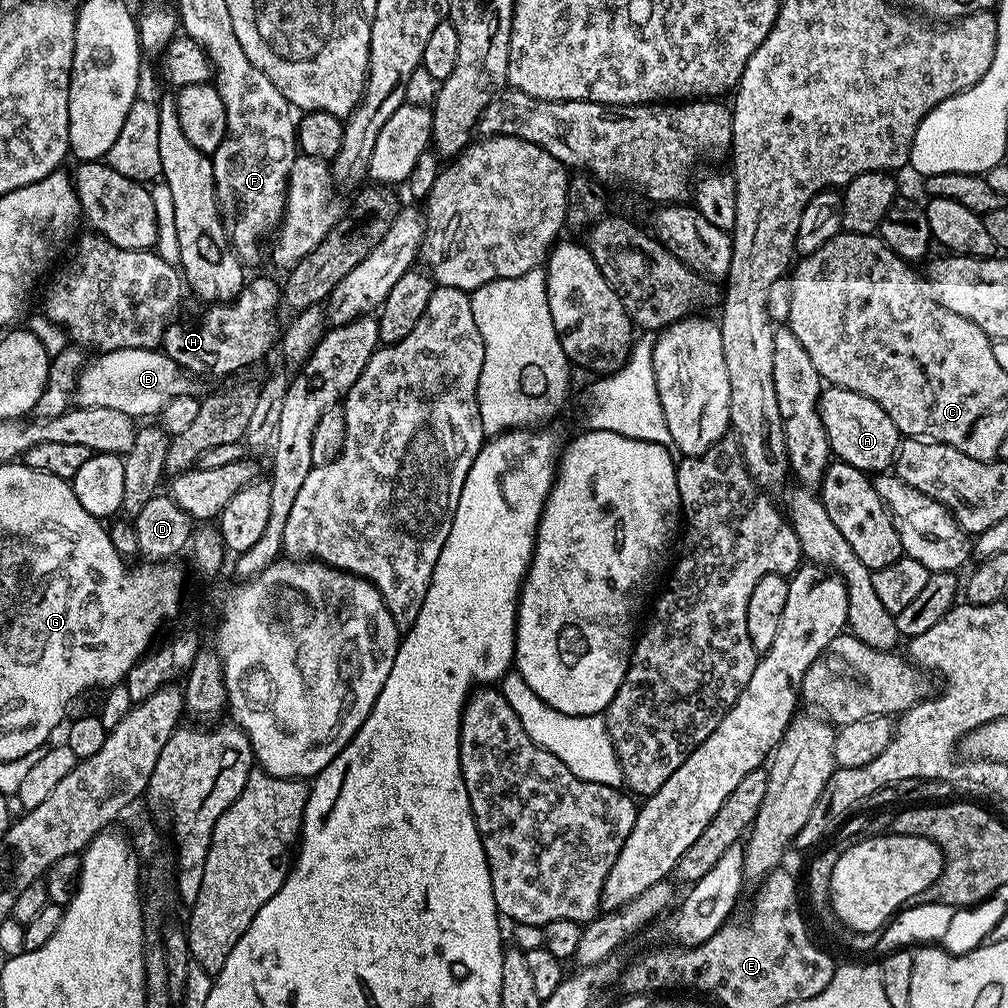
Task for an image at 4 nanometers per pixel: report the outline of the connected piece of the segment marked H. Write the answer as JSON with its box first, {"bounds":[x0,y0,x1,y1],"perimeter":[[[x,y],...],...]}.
{"bounds":[162,279,281,378],"perimeter":[[[249,279],[231,302],[212,302],[206,306],[199,298],[185,299],[164,330],[162,351],[196,378],[240,372],[262,359],[271,348],[273,351],[278,340],[276,307],[279,309],[281,304],[281,285],[272,280]]]}

